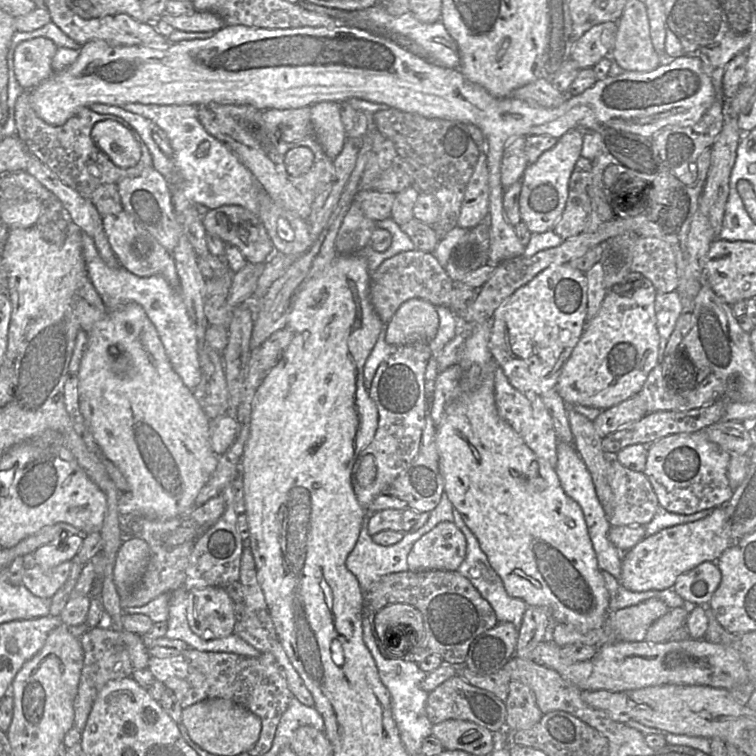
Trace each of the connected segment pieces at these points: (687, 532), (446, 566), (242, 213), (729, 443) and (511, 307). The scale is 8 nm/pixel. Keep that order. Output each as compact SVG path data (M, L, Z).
M724 506L716 507L705 518L664 528L622 552L619 582L633 592L673 588L681 574L705 561L716 562L734 542L729 535Z
M443 521L415 542L407 557L408 570L457 571L466 556L466 538L454 522Z
M224 205L208 210L202 216L206 233L220 237L224 242L238 247L245 259L253 264L264 264L275 247L260 218L238 205Z
M719 421L706 427L704 431L710 441L725 451L750 455L753 435L741 422Z
M569 264L551 265L518 288L495 310L488 348L509 383L524 394L541 396L555 389L561 369L578 343L587 323L587 280Z

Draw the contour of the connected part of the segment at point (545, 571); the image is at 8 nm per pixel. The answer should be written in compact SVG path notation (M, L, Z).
M486 378L472 390L463 389L445 408L440 423L436 426L436 448L439 455L439 468L444 480L444 492L457 509L461 517L477 538L481 550L485 553L494 571L501 578L507 594L522 599L527 606L542 606L548 608L557 623L573 626L581 632L591 632L603 627L609 613L610 595L604 583L601 570L598 566L596 554L590 540L583 512L576 501L570 498L562 489L555 468L547 461L538 457L497 413L495 407L492 378Z

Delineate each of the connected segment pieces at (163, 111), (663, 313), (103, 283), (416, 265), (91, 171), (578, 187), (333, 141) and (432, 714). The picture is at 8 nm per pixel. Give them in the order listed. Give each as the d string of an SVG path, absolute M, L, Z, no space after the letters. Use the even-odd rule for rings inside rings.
M128 103L122 108L150 119L162 129L172 148L172 155L186 153L191 156L201 139L212 143L218 141L199 121L198 106Z
M677 291L656 293L656 326L660 337L659 361L663 359L667 342L675 328L678 317L683 311L684 307Z
M83 231L81 236L88 277L106 309L114 310L131 302L141 305L157 330L172 368L185 386L193 391L201 378L199 339L196 325L188 314L180 289L172 288L161 275L140 277L122 266L118 268L107 266L100 257L94 240Z
M415 249L385 260L371 274L369 296L373 308L385 325L401 305L412 298L424 299L436 307L444 306L451 309L451 293L454 288L455 283L433 253Z
M24 89L15 104L16 135L24 142L31 155L47 165L65 184L81 196L91 200L94 191L102 184L117 184L127 177L139 176L145 168L152 167L149 149L133 128L118 116L98 114L89 107L82 107L61 126L52 126L37 116L31 105L31 89ZM111 120L127 128L141 147L141 158L137 165L121 168L99 149L91 138L93 127L102 121Z
M580 157L569 179L569 191L566 205L553 231L563 240L581 233L589 220L591 212L587 188L590 183L592 165L585 157Z
M321 102L310 107L312 133L332 160L340 154L346 141L340 105L336 102Z
M458 675L449 678L429 693L426 714L432 725L449 719L458 719L473 722L491 732L499 731L506 726L505 701L489 691L469 684Z

